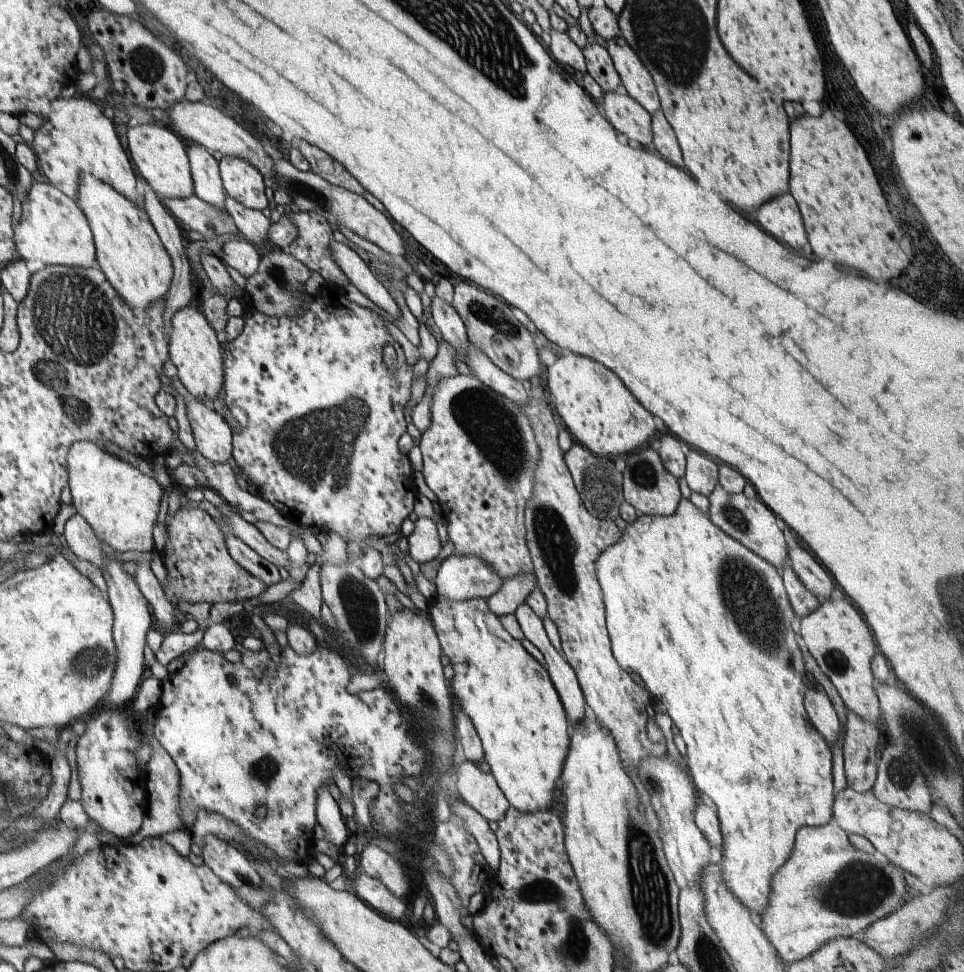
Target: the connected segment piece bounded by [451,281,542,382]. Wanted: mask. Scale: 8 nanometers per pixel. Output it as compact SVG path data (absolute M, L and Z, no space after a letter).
M462 281L453 289L451 305L463 318L469 342L483 350L496 366L520 382L536 376L542 364L538 345L534 344L530 332L514 317L509 304L497 295L470 286L468 282Z

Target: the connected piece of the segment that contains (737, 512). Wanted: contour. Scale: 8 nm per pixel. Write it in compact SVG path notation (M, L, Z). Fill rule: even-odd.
M718 484L709 494L709 501L709 519L719 529L743 544L748 550L767 560L772 566L782 570L788 562L789 547L786 545L783 530L778 528L777 516L761 500L746 498L743 492L735 495L728 494L722 485Z

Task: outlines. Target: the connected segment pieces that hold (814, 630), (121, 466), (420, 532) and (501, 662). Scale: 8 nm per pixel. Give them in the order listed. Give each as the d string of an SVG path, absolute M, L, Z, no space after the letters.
M845 597L839 601L828 598L814 612L801 619L800 636L821 671L832 681L846 708L878 728L881 714L873 687L876 680L871 669L871 660L878 646L869 625L858 614L858 610Z
M78 441L69 450L69 487L73 504L86 522L90 523L100 542L108 543L116 552L144 552L155 549L152 528L159 520L163 488L150 474L124 460L124 456L111 455L92 441Z
M418 517L414 530L407 539L407 556L420 564L432 561L436 551L443 547L436 530L436 522L431 518Z
M437 594L435 597L428 600L428 604L426 611L429 613L434 628L437 631L441 650L443 650L444 654L450 659L449 664L452 665L454 670L453 678L448 681L450 689L452 690L452 695L455 696L460 708L472 721L472 724L480 737L481 743L483 744L485 759L490 765L491 774L498 783L500 790L504 793L506 800L508 800L509 806L527 813L548 810L548 806L552 806L552 794L554 794L554 789L557 786L556 781L561 778L561 772L569 751L571 726L567 721L563 704L560 702L559 694L550 680L547 669L540 665L540 663L526 651L526 648L520 643L520 639L514 639L514 637L504 628L499 616L494 614L488 606L487 599L450 601L449 598L440 597Z

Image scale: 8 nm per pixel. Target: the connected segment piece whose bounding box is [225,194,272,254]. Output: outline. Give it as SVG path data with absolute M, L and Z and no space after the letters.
M226 195L225 210L233 217L237 230L256 248L261 254L271 249L271 243L267 240L271 219L262 211L257 211Z

